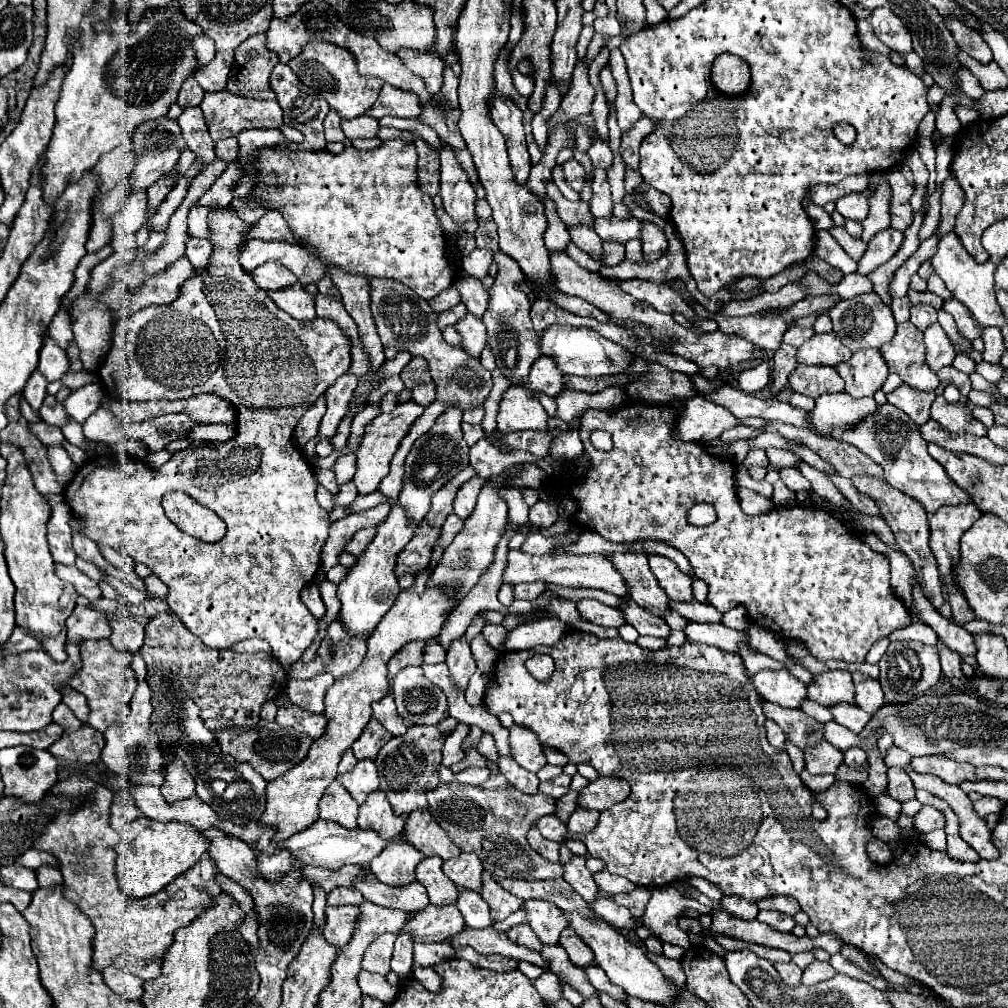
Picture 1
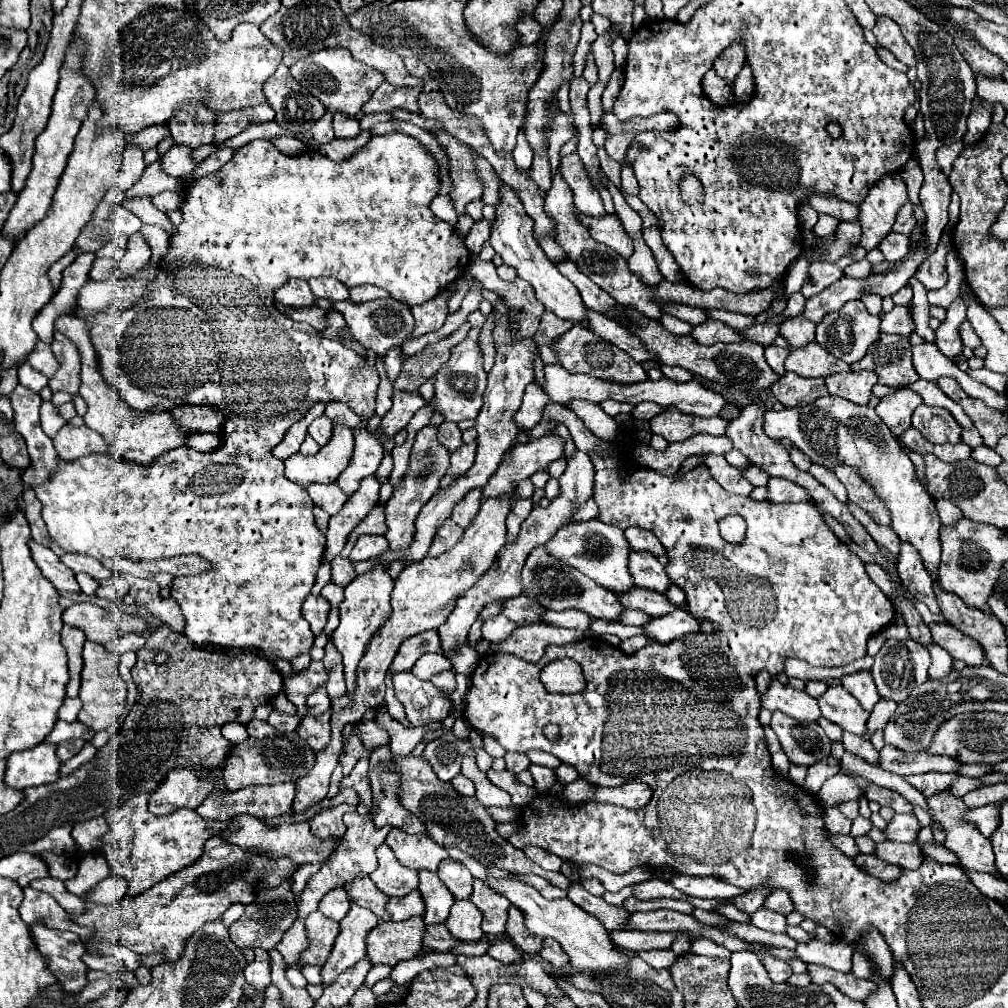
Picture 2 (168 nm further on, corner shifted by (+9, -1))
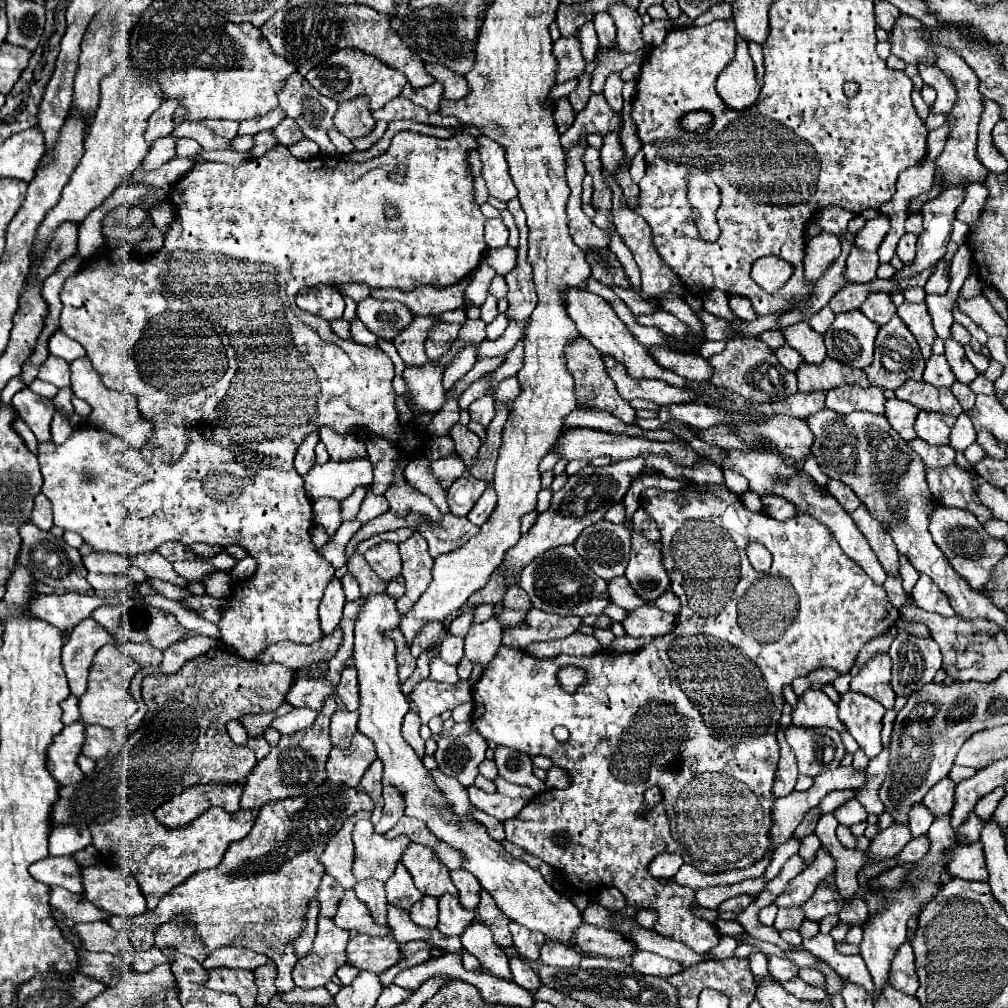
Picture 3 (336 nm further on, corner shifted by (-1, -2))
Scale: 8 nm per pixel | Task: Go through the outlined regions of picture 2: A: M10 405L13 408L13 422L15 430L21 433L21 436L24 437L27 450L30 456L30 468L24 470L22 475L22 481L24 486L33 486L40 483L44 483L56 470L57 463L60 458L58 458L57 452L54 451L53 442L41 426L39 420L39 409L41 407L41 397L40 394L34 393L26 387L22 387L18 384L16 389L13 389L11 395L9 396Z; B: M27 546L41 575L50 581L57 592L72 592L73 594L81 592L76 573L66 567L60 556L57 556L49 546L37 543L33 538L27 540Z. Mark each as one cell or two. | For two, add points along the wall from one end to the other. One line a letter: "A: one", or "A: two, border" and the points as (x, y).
A: one
B: one

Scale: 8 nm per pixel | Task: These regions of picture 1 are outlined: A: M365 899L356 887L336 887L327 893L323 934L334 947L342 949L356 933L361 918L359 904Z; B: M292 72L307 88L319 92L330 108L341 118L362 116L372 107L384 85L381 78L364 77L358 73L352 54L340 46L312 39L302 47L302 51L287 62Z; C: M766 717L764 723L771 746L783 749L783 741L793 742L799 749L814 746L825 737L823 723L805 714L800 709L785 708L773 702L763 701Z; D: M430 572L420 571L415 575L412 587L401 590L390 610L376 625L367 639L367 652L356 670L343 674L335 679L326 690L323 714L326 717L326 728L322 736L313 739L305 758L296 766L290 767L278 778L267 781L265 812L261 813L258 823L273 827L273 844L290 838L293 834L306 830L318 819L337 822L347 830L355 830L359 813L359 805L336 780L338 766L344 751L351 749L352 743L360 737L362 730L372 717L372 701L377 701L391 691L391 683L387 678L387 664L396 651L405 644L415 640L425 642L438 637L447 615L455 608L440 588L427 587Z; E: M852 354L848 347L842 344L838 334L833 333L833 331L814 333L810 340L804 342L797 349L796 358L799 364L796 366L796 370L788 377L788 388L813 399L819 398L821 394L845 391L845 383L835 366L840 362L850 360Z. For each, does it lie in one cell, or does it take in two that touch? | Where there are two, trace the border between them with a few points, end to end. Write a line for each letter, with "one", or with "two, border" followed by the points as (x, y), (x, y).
A: two, border (327, 905), (348, 903), (358, 905)
B: one
C: two, border (766, 719), (772, 720), (784, 732), (787, 738)
D: two, border (335, 778), (325, 788), (319, 799), (318, 815), (320, 818)
E: two, border (799, 363), (817, 364), (834, 366)

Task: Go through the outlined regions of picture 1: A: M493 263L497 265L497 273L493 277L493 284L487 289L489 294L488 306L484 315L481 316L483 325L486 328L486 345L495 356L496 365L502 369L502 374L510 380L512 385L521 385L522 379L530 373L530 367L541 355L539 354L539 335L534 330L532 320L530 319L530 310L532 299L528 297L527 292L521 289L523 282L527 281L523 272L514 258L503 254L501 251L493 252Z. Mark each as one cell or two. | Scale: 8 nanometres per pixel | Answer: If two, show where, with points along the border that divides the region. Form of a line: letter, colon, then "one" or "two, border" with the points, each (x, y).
A: one

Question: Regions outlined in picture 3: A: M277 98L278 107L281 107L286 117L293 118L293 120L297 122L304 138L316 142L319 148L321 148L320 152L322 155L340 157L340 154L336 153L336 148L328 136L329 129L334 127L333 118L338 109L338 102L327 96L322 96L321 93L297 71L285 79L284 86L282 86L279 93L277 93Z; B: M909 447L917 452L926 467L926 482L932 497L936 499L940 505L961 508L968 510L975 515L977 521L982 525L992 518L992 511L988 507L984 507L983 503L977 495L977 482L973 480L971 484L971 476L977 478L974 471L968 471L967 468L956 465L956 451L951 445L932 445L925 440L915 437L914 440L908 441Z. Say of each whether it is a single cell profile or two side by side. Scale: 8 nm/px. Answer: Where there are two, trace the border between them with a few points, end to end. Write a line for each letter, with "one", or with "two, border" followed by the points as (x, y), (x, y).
A: one
B: two, border (955, 465), (940, 467), (926, 468)

